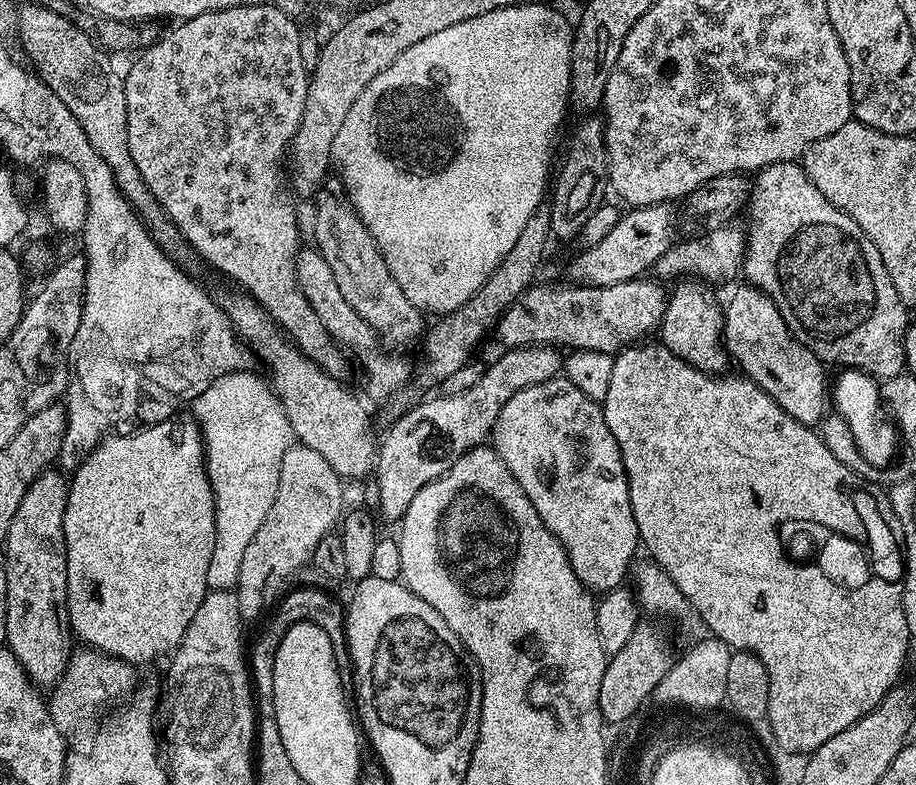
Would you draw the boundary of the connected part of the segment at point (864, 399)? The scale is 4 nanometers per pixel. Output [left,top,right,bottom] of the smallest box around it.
[832,369,900,468]

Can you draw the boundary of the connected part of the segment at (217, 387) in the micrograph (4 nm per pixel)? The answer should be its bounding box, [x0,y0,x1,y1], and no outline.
[194,374,294,592]

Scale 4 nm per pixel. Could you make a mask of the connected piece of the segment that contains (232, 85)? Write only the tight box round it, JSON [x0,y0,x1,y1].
[123,2,349,382]

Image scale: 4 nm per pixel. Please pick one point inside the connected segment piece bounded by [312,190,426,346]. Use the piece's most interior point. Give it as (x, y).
(359, 268)

